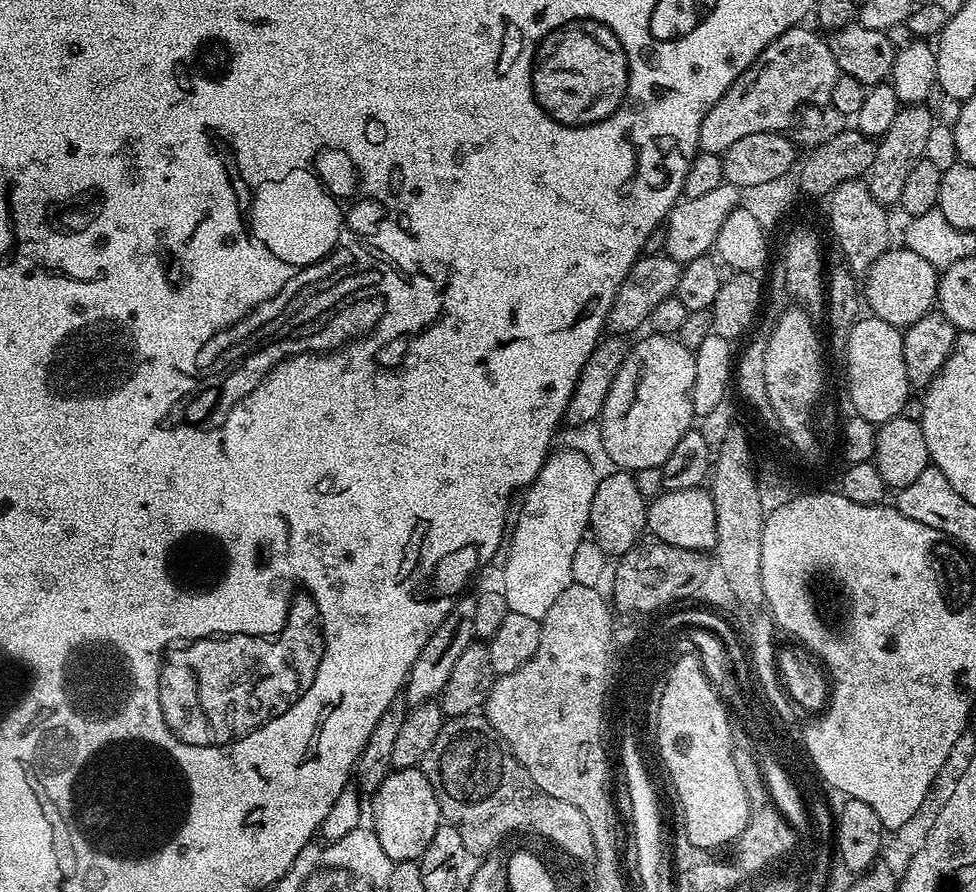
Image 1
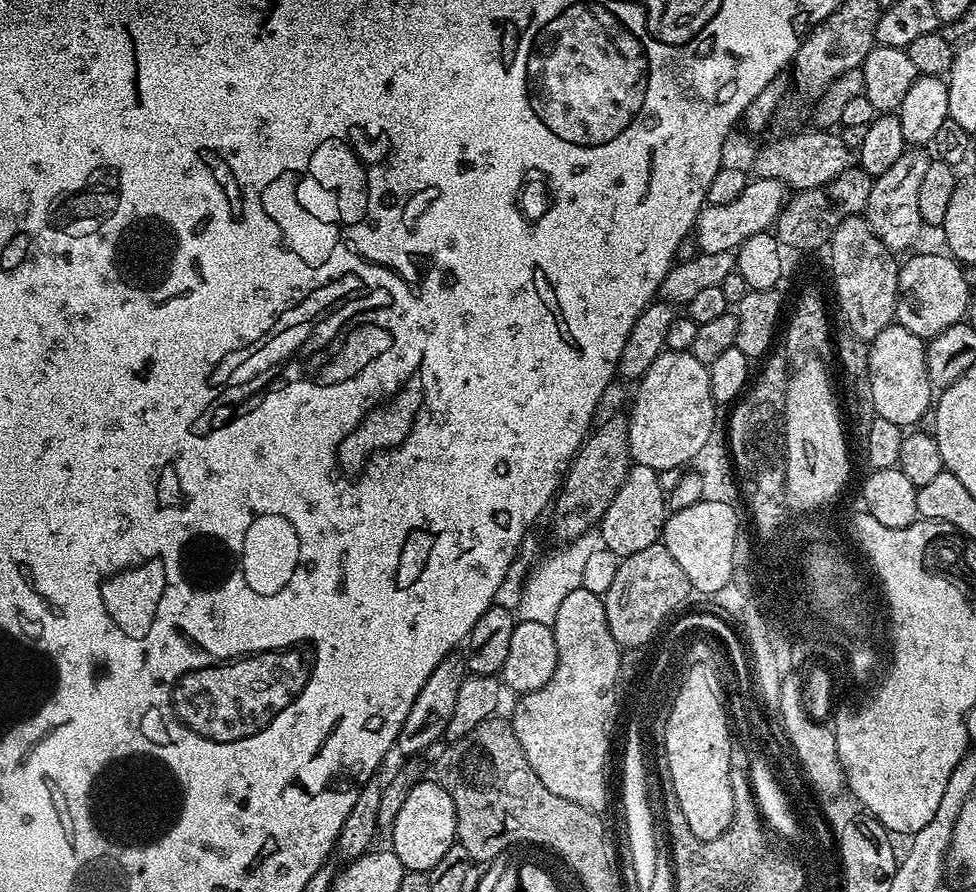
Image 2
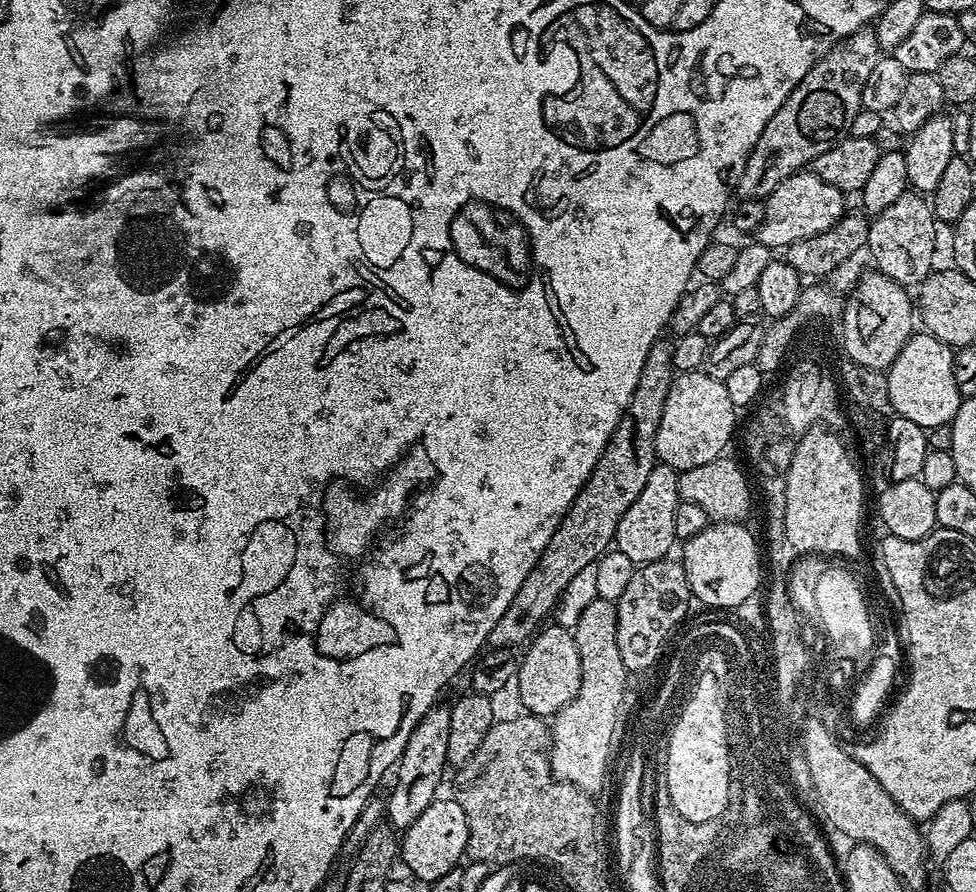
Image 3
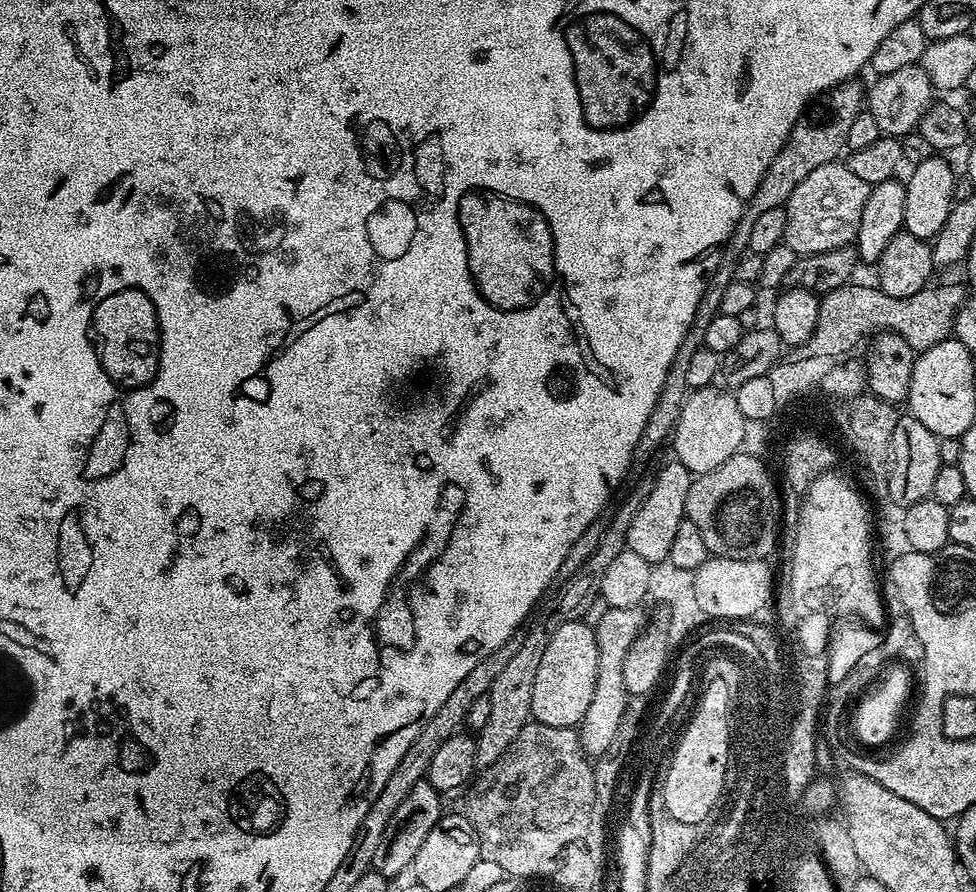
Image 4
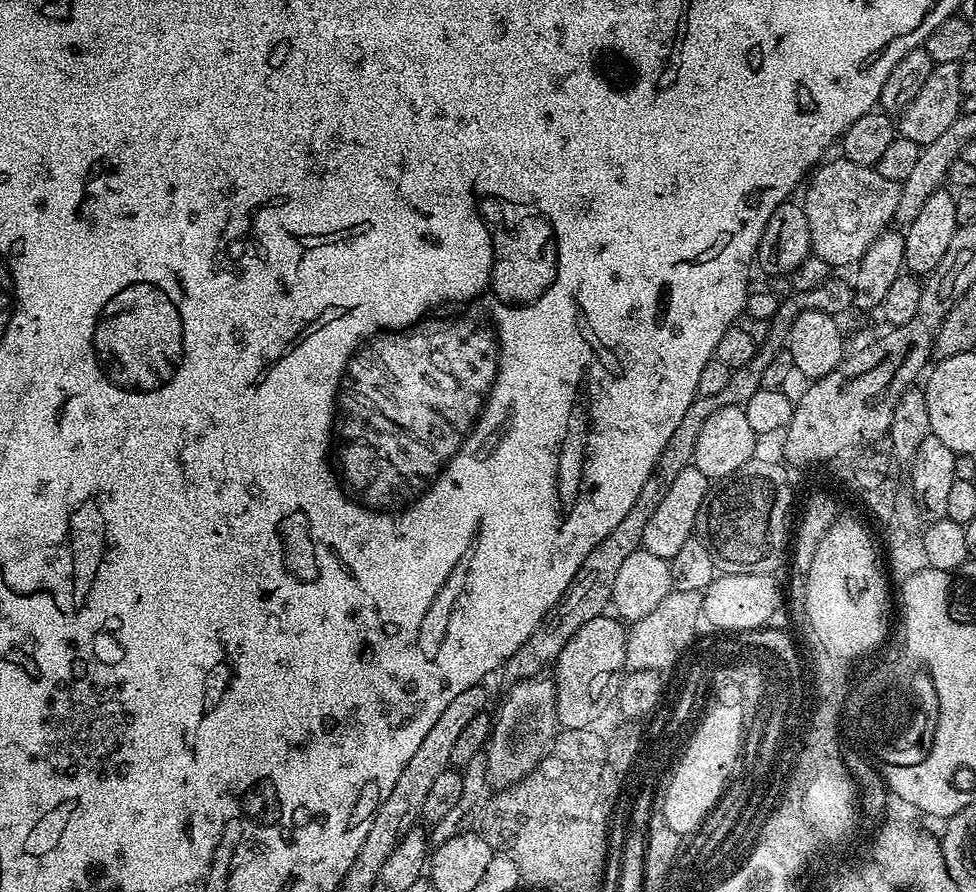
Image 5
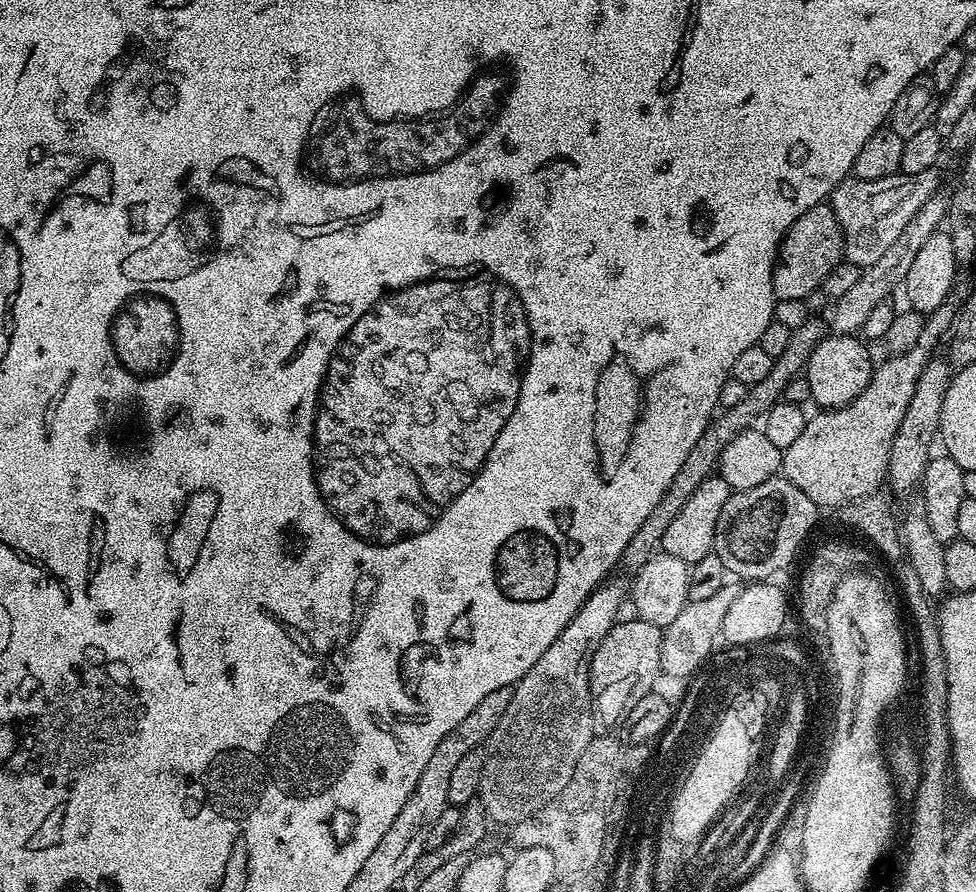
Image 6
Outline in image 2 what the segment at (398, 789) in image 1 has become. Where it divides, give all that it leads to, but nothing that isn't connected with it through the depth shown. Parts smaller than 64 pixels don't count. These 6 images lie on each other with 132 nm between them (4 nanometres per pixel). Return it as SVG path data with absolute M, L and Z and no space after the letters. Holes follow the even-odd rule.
M421 779L406 794L406 802L402 802L402 810L394 818L390 829L392 844L390 851L402 862L409 872L427 873L438 862L442 862L446 850L456 840L456 811L450 794L435 779Z

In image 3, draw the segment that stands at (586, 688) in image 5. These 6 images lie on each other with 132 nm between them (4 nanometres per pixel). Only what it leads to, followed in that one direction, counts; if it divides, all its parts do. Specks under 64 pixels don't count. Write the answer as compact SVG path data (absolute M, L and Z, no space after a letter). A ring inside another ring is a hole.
M552 622L541 627L523 652L524 657L519 657L514 681L514 688L520 691L520 700L524 703L523 711L541 718L555 717L580 693L582 658L576 637L569 629Z

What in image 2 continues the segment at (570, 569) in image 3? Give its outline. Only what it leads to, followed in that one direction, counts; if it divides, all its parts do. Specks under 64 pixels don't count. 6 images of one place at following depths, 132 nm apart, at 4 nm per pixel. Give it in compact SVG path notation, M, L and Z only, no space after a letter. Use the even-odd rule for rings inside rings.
M627 415L612 416L599 424L600 421L589 431L588 439L576 451L576 457L568 465L560 490L554 497L550 517L552 516L552 532L560 542L574 541L599 525L634 463L628 445Z

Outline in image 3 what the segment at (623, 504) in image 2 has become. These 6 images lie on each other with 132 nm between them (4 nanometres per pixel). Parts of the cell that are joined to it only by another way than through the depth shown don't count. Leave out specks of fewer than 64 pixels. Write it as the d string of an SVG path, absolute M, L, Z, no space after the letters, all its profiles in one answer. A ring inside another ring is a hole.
M656 463L654 470L650 470L650 478L646 478L646 486L642 486L642 494L634 498L634 506L622 514L622 522L618 522L615 551L626 554L633 566L649 564L655 560L663 560L669 555L672 544L677 543L674 534L674 514L678 510L681 498L678 494L680 481L676 469L668 464Z

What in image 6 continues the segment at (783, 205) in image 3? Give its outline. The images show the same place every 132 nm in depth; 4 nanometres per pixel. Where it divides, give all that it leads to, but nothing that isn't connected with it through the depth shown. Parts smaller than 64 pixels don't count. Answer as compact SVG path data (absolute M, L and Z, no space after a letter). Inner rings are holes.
M935 167L924 173L905 176L897 174L877 180L843 180L832 191L830 203L840 223L844 235L844 254L849 264L856 264L862 270L868 268L886 249L898 239L898 234L922 210L922 206L931 196L937 195L940 176Z

